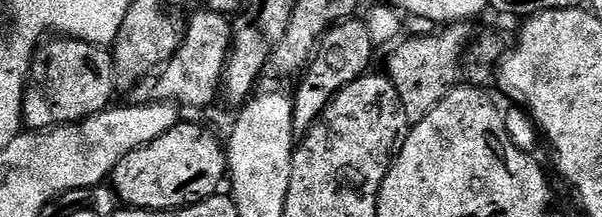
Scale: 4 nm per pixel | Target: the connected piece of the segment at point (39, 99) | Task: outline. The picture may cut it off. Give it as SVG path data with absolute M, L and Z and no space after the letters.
M49 39L33 54L21 120L29 131L76 125L110 108L113 97L113 55L108 48L72 39Z

